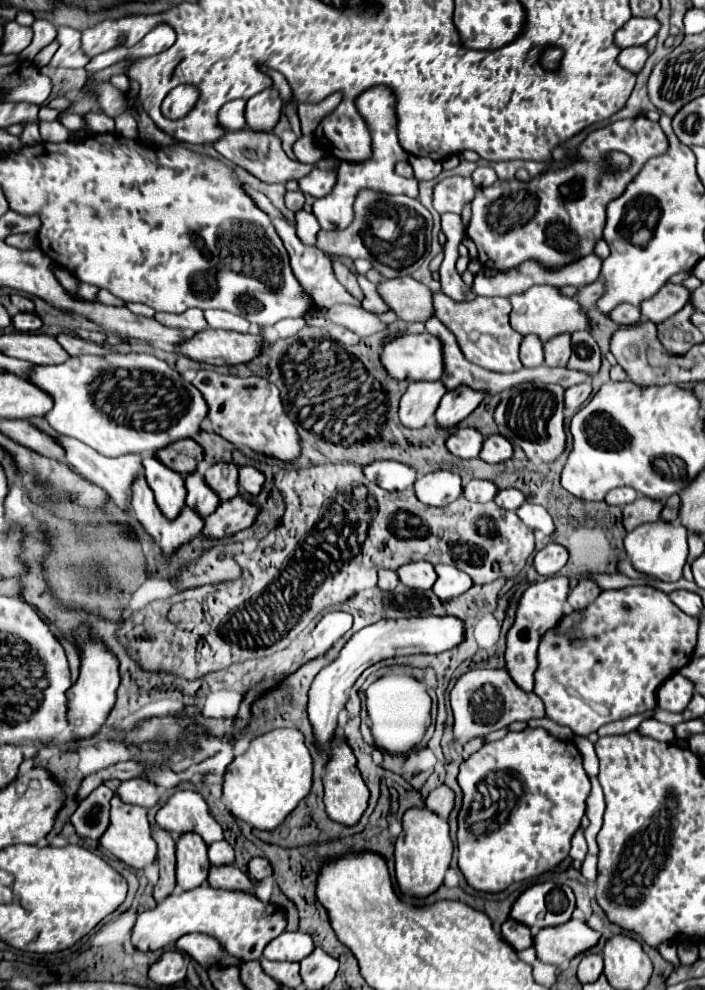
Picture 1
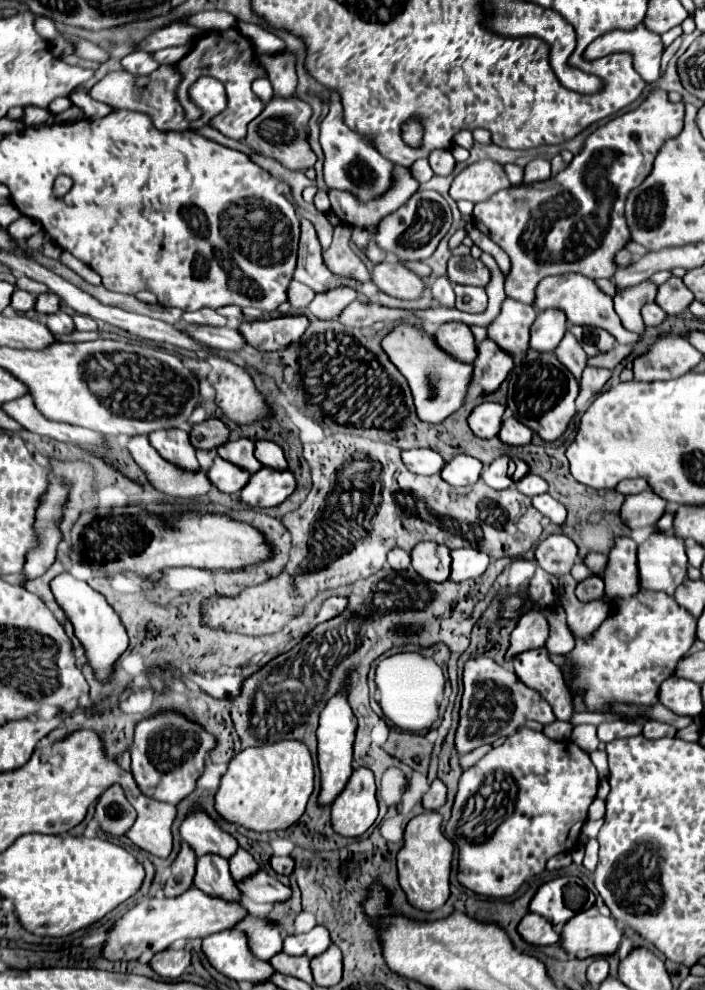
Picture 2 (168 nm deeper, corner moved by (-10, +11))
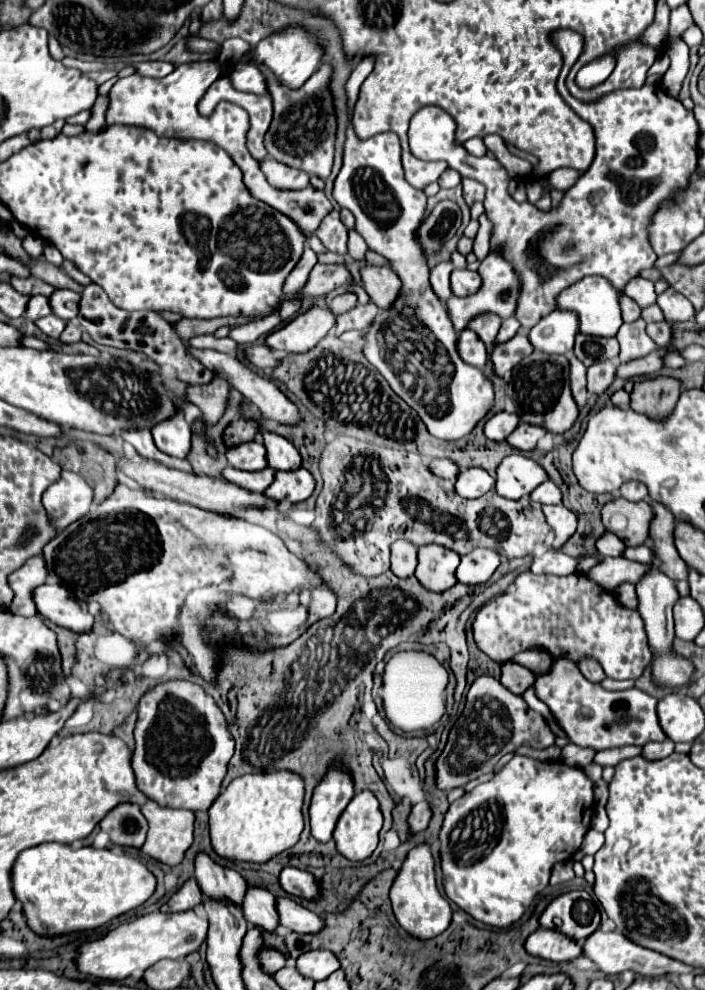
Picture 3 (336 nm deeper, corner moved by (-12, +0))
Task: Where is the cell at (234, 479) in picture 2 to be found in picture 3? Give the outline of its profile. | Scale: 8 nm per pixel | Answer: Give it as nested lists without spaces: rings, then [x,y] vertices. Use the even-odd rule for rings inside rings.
[[[226,467],[222,471],[222,477],[228,481],[228,483],[234,483],[242,489],[248,489],[248,491],[254,491],[254,493],[262,493],[272,481],[274,481],[274,471],[270,467],[262,469],[262,471],[240,471],[240,469],[234,469],[234,467]]]

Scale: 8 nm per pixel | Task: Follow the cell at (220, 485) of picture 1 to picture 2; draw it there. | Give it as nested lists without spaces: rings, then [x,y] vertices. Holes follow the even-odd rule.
[[[238,438],[222,444],[218,448],[218,456],[222,456],[232,464],[240,464],[242,468],[248,468],[252,474],[262,468],[262,464],[254,458],[254,440],[250,438]]]

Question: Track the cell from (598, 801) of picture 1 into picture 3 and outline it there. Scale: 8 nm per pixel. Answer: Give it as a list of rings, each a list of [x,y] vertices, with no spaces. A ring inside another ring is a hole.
[[[590,829],[590,831],[586,833],[586,837],[584,837],[582,847],[580,847],[580,849],[578,849],[578,853],[574,855],[574,859],[576,859],[576,861],[580,861],[580,859],[582,859],[582,855],[586,855],[586,853],[594,855],[594,853],[602,847],[602,843],[604,843],[604,833],[598,833],[598,831]]]

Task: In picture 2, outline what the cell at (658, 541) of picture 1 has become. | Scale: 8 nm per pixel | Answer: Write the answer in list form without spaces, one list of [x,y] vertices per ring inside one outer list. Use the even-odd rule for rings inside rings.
[[[652,532],[638,546],[640,590],[666,592],[672,596],[686,578],[686,568],[684,540],[676,540],[676,536]]]

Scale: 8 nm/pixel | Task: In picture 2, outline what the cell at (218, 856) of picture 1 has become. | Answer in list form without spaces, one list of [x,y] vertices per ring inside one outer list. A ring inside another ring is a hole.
[[[238,850],[236,856],[232,856],[232,862],[230,862],[230,872],[232,872],[232,878],[236,882],[244,882],[246,878],[250,878],[252,874],[258,872],[258,862],[246,852],[246,850]]]

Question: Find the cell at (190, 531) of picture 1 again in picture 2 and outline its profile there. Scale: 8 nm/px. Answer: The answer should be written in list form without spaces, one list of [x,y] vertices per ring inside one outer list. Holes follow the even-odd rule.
[[[148,436],[130,438],[128,450],[130,450],[132,458],[140,464],[144,474],[148,476],[150,484],[168,496],[192,498],[192,496],[202,496],[212,488],[212,484],[206,476],[206,470],[188,472],[188,470],[182,470],[180,466],[164,460],[148,442]]]

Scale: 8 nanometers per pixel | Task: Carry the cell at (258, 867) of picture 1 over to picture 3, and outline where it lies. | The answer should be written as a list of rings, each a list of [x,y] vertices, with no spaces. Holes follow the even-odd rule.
[[[286,867],[280,873],[280,885],[284,891],[290,895],[298,895],[304,899],[312,899],[318,895],[318,887],[314,883],[314,877],[308,871],[296,869],[296,867]]]

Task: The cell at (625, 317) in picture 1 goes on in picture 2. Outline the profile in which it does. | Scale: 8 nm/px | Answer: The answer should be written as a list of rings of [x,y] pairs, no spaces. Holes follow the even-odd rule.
[[[652,302],[652,304],[646,304],[644,306],[642,318],[644,318],[644,324],[646,326],[660,326],[666,320],[666,312],[658,304]]]

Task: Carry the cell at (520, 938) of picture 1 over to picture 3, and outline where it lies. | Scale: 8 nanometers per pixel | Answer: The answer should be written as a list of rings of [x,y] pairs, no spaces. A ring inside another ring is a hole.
[[[536,929],[528,939],[526,939],[526,951],[534,957],[542,957],[548,961],[570,961],[578,955],[582,955],[582,947],[562,935],[560,931],[554,929]]]

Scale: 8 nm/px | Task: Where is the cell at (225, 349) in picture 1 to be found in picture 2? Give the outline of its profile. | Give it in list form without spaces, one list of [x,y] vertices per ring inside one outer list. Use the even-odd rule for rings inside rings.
[[[296,314],[296,316],[278,316],[272,320],[244,320],[240,324],[240,332],[244,332],[244,338],[248,340],[248,346],[254,346],[262,352],[270,350],[284,350],[292,342],[296,342],[306,328],[310,326],[308,316]]]

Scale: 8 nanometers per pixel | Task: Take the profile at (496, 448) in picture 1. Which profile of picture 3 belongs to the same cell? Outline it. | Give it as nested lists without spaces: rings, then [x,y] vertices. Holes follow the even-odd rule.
[[[520,423],[512,435],[508,435],[508,443],[512,447],[516,447],[518,451],[532,451],[538,443],[540,437],[546,435],[546,429],[544,427],[534,427],[534,425],[528,425],[528,423]]]

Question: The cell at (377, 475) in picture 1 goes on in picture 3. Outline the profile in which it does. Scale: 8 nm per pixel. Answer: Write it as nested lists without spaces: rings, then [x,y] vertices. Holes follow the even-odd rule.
[[[434,459],[434,461],[430,461],[428,467],[430,467],[430,471],[434,471],[434,475],[438,475],[442,479],[454,481],[458,475],[458,467],[450,459]]]

